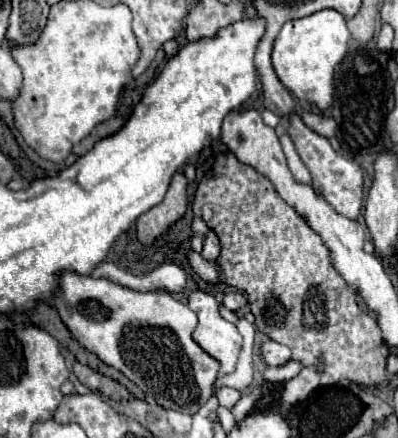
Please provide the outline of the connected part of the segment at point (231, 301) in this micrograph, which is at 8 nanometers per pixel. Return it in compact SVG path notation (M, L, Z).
M231 291L223 297L223 305L229 309L229 311L239 311L243 305L247 303L247 299L239 293L239 291Z

